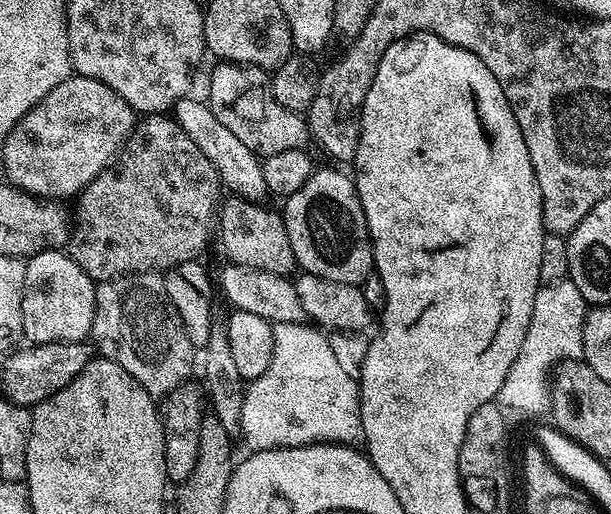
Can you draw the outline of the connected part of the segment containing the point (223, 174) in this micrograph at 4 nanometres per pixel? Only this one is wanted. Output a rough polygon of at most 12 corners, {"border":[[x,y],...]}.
{"border":[[205,101],[172,107],[182,131],[231,195],[261,203],[259,155],[224,128]]}

